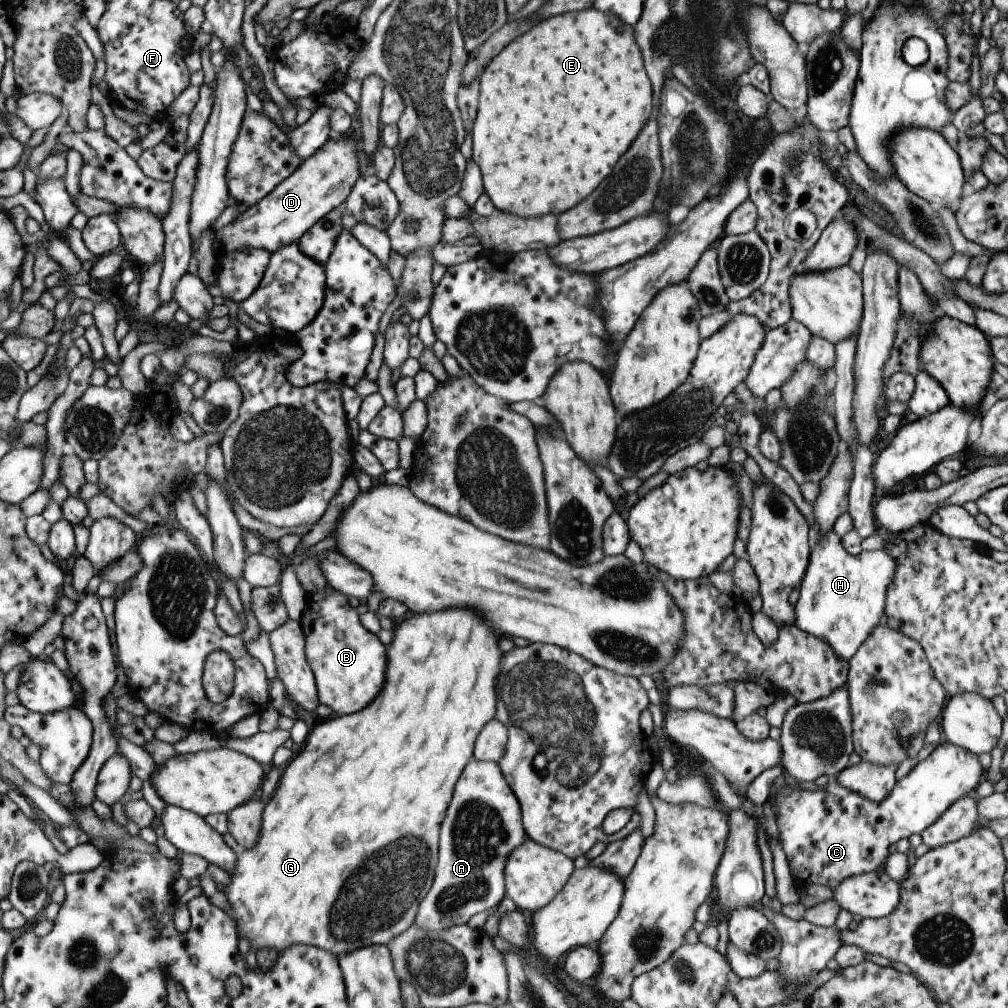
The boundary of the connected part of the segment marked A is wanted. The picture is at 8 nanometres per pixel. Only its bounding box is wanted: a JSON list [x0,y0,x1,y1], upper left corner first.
[413,757,526,932]

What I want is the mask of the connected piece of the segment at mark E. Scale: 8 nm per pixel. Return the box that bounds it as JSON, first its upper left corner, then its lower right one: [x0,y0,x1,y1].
[470,8,653,218]

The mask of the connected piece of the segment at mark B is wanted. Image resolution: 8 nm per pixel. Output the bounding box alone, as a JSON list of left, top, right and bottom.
[298,588,385,714]

